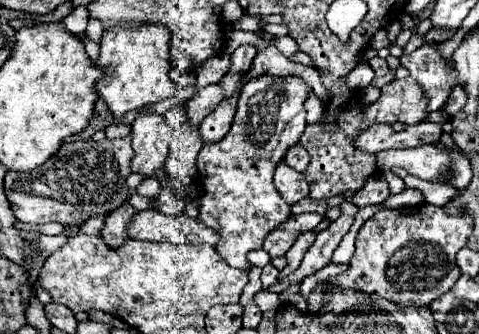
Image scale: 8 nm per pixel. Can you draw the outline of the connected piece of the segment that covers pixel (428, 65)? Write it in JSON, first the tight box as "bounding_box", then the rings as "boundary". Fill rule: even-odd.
{"bounding_box":[400,44,462,112],"boundary":[[[424,44],[412,54],[404,54],[400,64],[412,74],[412,78],[426,90],[430,98],[430,112],[440,110],[454,86],[462,86],[454,64],[448,64],[438,52],[438,44]]]}

